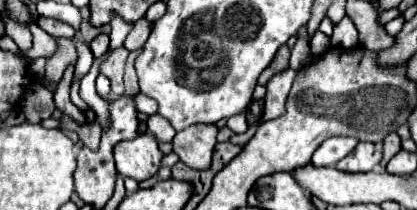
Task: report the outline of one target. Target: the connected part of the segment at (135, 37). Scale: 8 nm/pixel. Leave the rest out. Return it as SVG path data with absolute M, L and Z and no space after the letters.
M146 19L136 21L134 27L132 27L132 31L128 33L128 37L124 39L124 47L126 47L128 51L140 49L140 47L146 43L150 31L152 31L152 23L150 23L150 21L146 21Z

